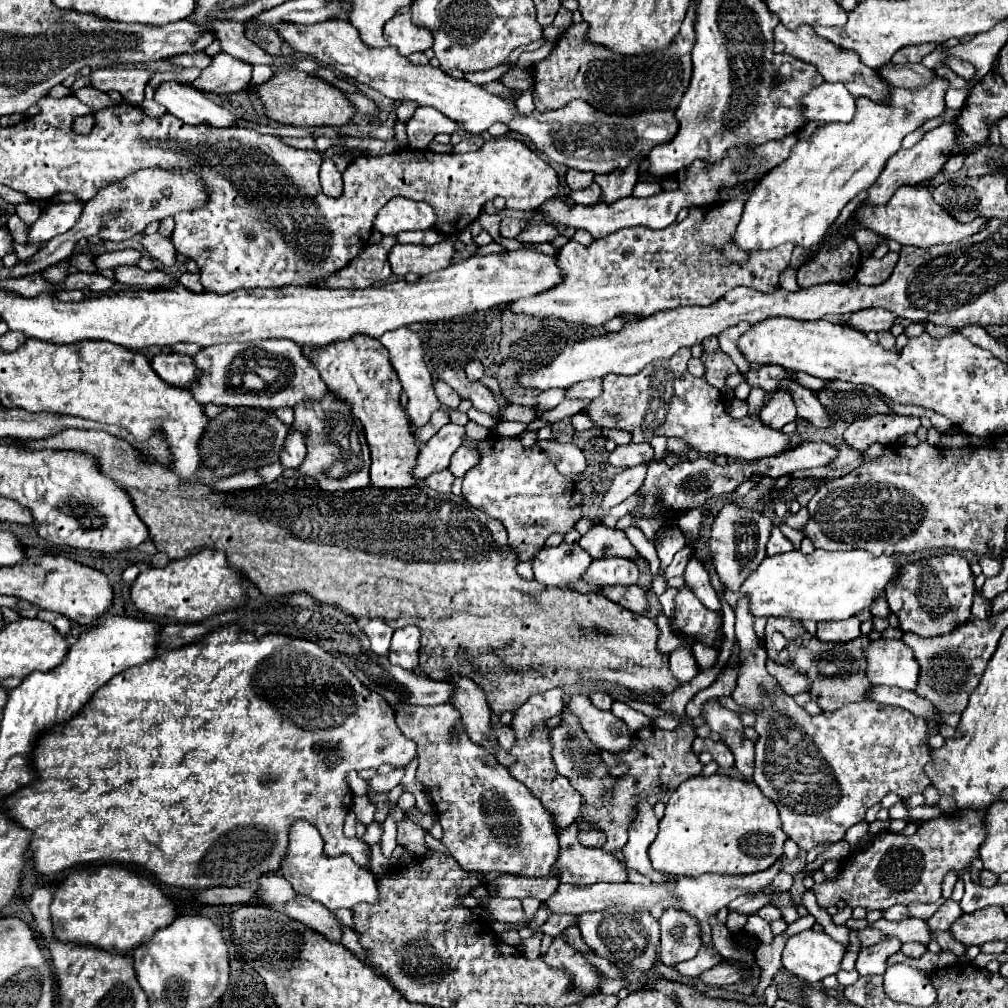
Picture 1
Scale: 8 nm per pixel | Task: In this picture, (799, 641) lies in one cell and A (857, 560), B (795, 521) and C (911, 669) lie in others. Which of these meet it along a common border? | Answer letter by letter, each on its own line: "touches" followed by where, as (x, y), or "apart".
A: touches (785, 617)
B: apart
C: touches (866, 663)

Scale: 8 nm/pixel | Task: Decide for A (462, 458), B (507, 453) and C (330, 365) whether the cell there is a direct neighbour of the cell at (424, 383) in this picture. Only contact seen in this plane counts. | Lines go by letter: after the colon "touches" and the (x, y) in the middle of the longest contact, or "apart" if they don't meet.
A: apart
B: apart
C: touches (391, 363)

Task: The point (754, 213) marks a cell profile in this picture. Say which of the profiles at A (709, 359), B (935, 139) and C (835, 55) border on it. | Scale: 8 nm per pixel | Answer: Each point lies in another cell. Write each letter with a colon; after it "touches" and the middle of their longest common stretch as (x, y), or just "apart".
A: apart
B: touches (883, 169)
C: touches (874, 99)

